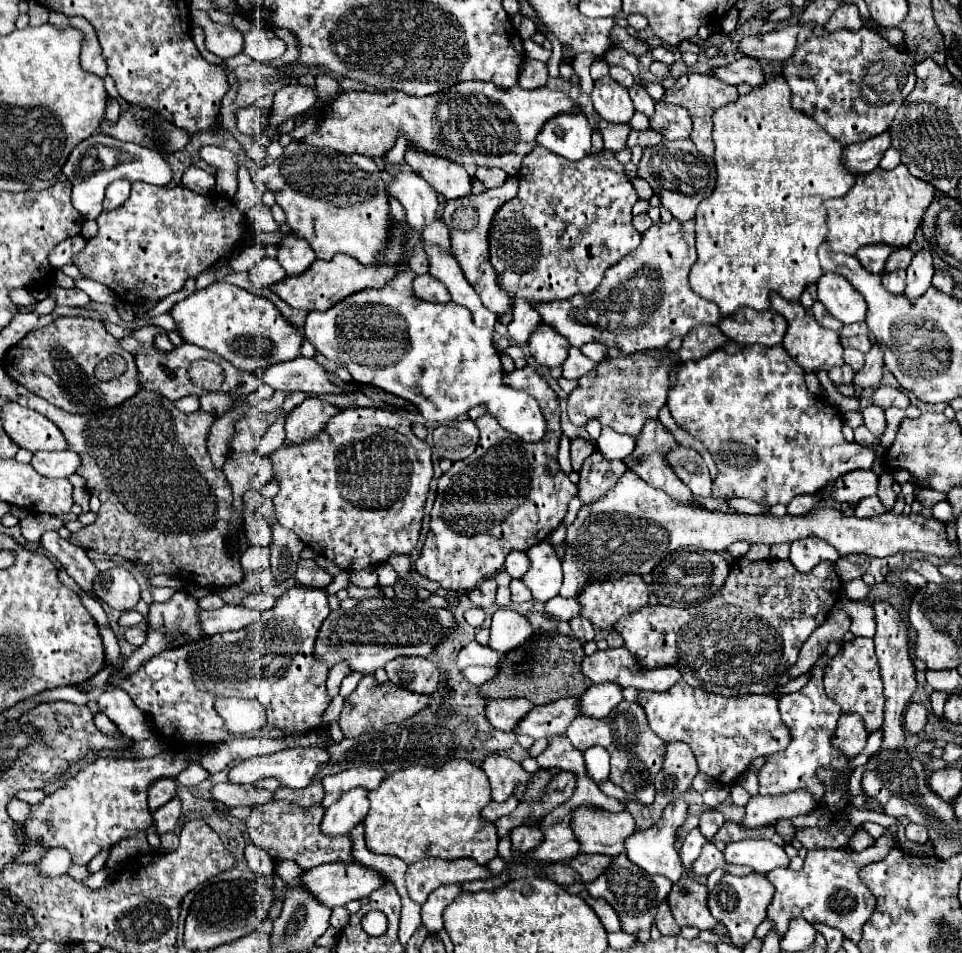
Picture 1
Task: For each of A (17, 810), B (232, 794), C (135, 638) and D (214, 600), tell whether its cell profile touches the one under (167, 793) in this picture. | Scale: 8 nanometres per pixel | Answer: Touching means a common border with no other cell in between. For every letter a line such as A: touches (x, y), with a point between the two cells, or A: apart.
A: apart
B: apart
C: apart
D: apart

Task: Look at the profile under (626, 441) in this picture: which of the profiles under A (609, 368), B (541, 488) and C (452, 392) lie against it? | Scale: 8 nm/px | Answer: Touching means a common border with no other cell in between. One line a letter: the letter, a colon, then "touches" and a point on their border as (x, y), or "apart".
A: touches (618, 431)
B: apart
C: apart

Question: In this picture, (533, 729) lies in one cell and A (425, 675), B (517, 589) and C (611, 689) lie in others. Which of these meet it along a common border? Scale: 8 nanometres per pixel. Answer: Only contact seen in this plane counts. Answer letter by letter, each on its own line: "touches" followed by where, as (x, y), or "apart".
A: apart
B: apart
C: touches (576, 706)

